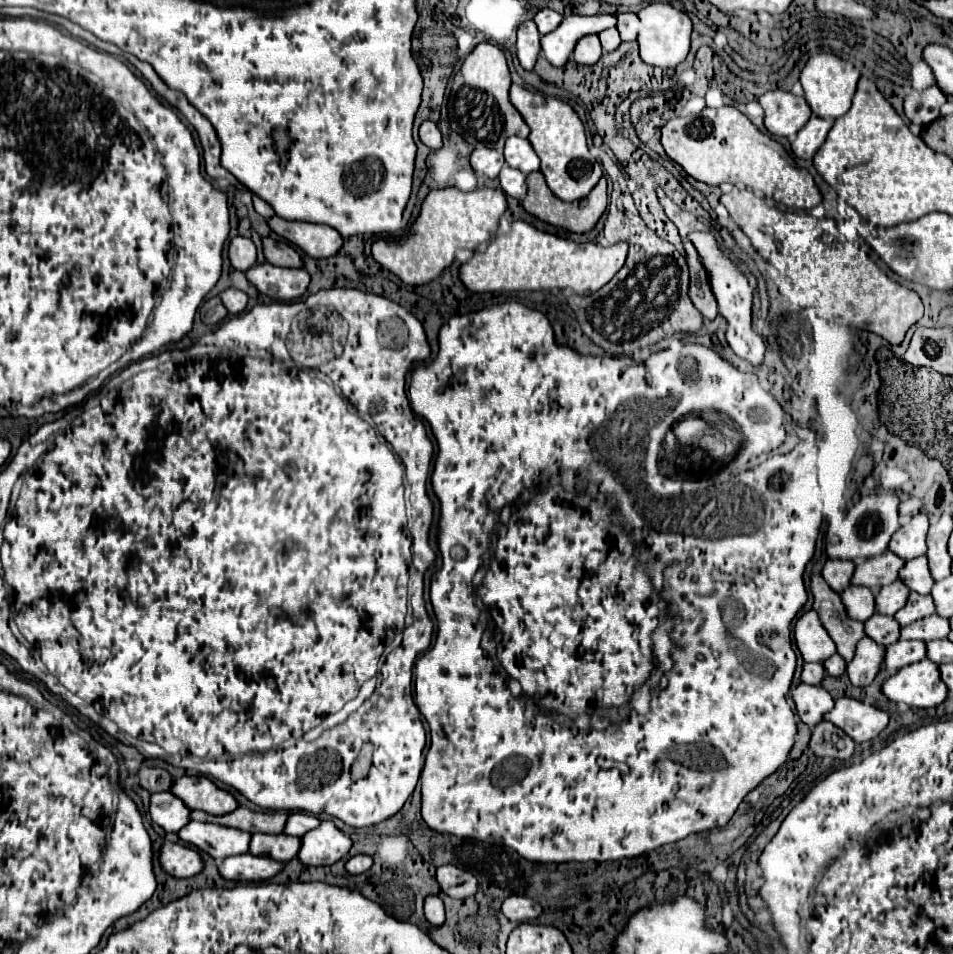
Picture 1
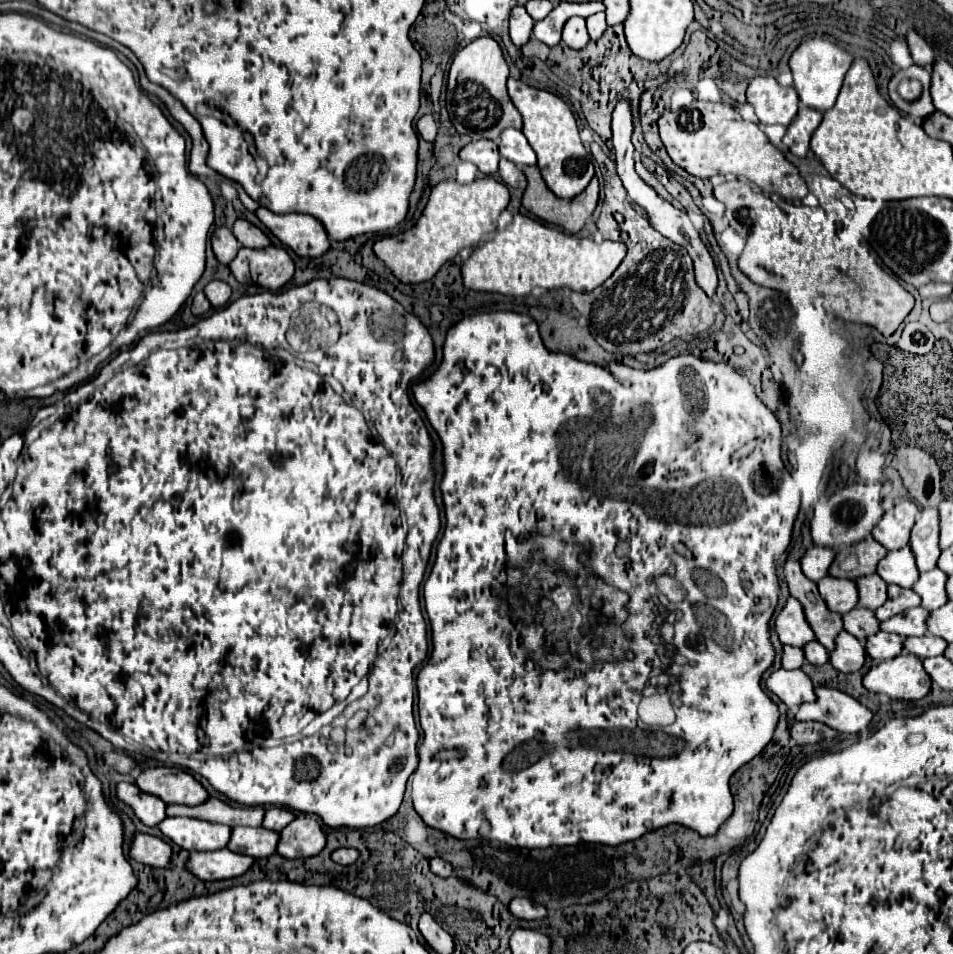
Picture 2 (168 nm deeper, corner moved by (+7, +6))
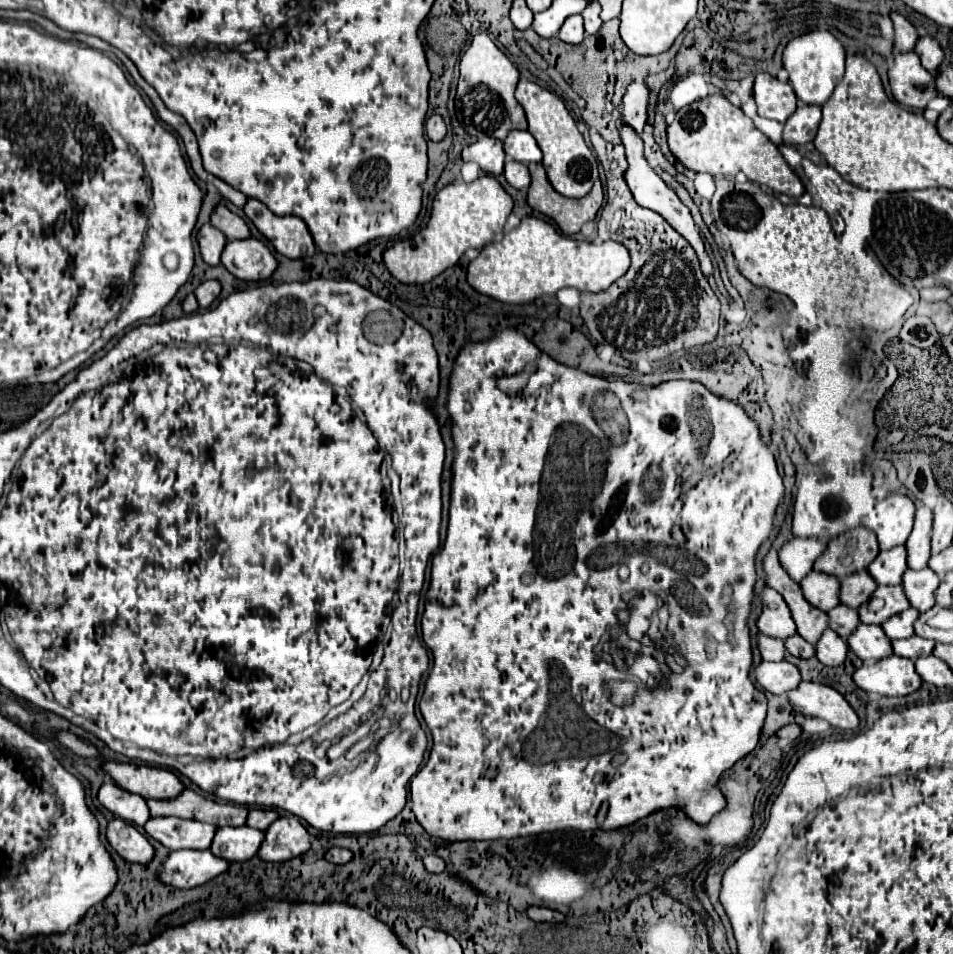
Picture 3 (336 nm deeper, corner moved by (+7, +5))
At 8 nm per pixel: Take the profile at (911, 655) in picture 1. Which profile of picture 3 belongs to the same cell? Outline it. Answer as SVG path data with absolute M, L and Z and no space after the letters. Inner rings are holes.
M858 625L858 631L854 631L848 637L848 647L852 653L856 653L862 661L878 661L892 653L890 639L884 637L884 631L880 625Z

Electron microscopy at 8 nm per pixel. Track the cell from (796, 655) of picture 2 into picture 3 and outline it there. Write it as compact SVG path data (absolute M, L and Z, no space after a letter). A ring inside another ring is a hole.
M758 635L758 649L760 649L762 659L766 659L766 661L782 661L784 653L786 653L784 643L780 639L774 639L768 635Z

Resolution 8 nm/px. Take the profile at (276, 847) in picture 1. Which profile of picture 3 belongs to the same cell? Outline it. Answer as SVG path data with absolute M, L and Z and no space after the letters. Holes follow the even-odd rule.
M218 827L210 851L226 861L246 861L258 853L264 833L250 827Z

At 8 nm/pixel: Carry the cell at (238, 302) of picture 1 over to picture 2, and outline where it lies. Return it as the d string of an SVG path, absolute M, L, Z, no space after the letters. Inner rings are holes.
M212 280L212 282L204 288L204 294L206 294L206 298L210 300L210 304L212 304L214 308L222 308L222 306L228 304L228 300L230 300L230 296L232 296L232 288L230 288L226 282L222 282L222 280Z

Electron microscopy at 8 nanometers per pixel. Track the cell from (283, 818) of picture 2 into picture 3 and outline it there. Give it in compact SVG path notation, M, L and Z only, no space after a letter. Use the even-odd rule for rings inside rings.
M250 809L248 813L250 813L250 817L246 817L246 825L260 829L260 831L266 831L268 825L274 819L278 819L278 813L272 811L272 809Z

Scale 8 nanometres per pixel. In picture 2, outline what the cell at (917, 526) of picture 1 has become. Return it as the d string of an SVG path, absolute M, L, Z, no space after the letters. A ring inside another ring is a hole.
M910 500L900 502L894 510L888 510L882 520L876 524L872 536L876 542L880 542L886 550L900 550L908 546L910 530L916 522L918 506Z

